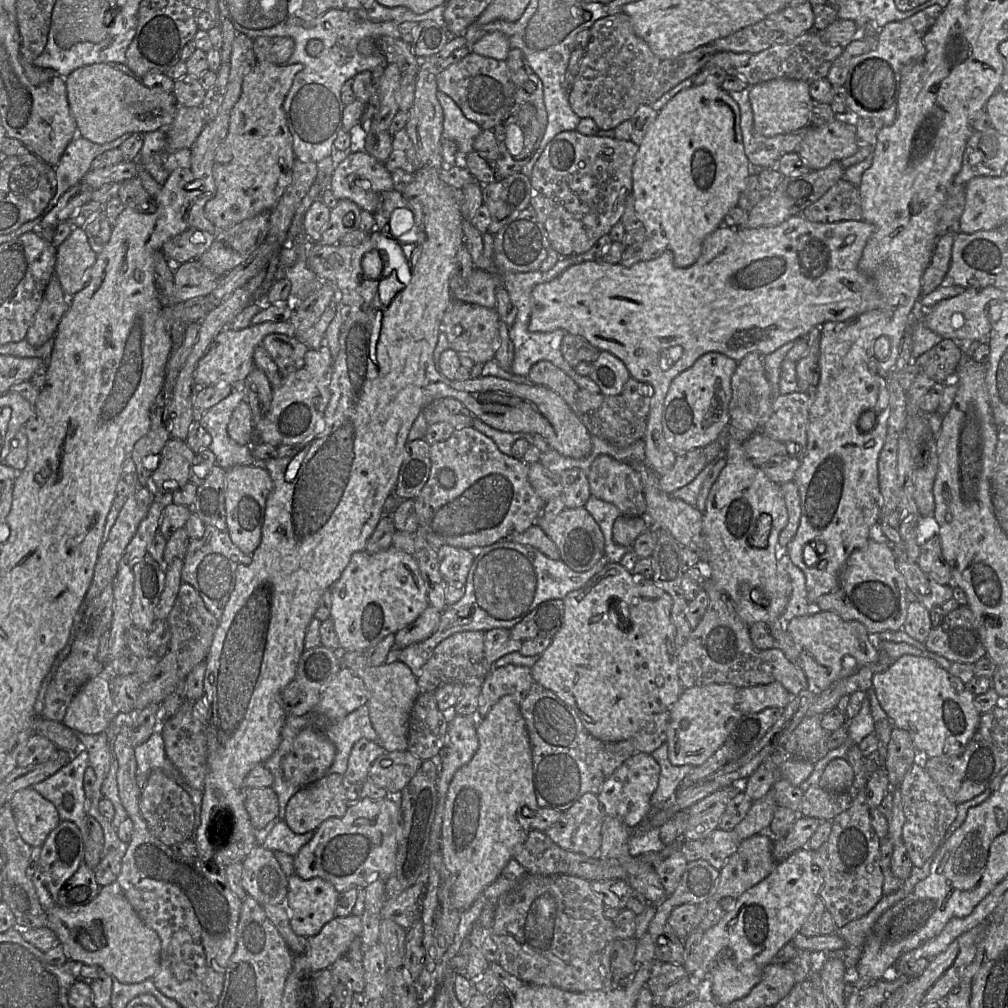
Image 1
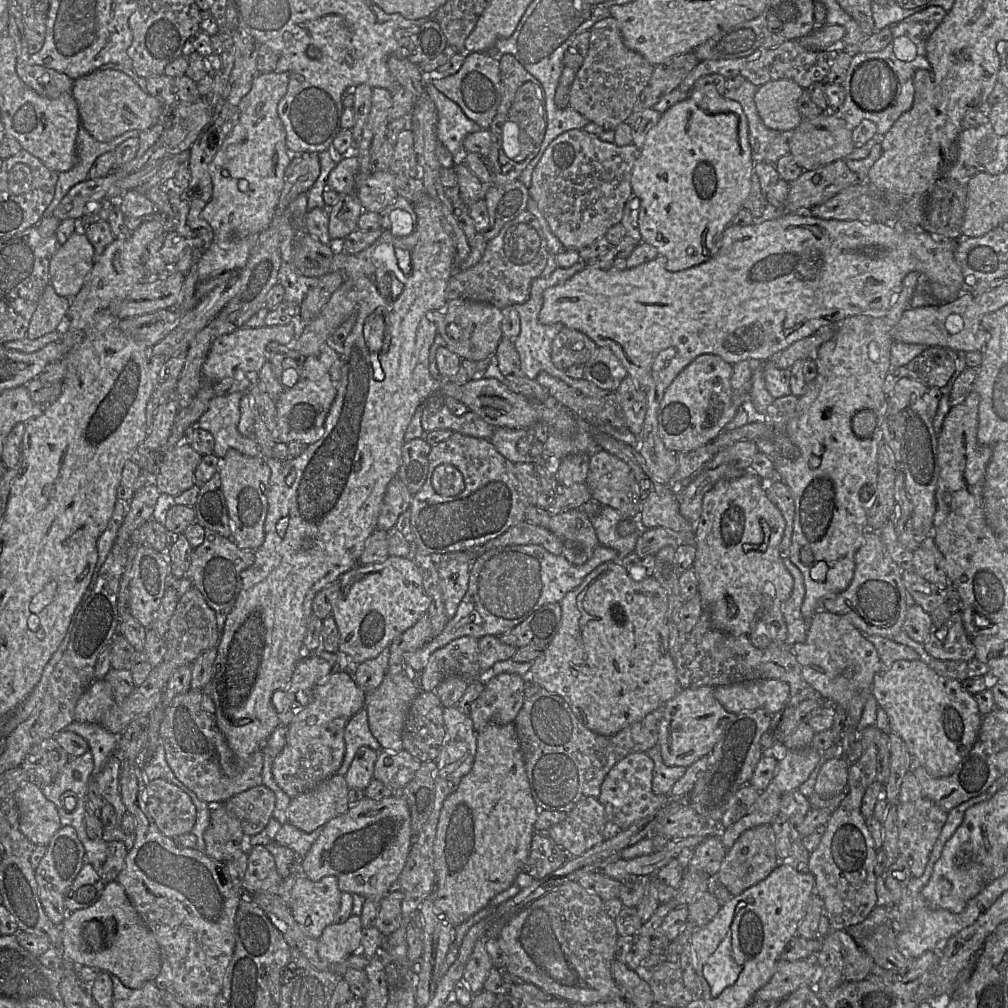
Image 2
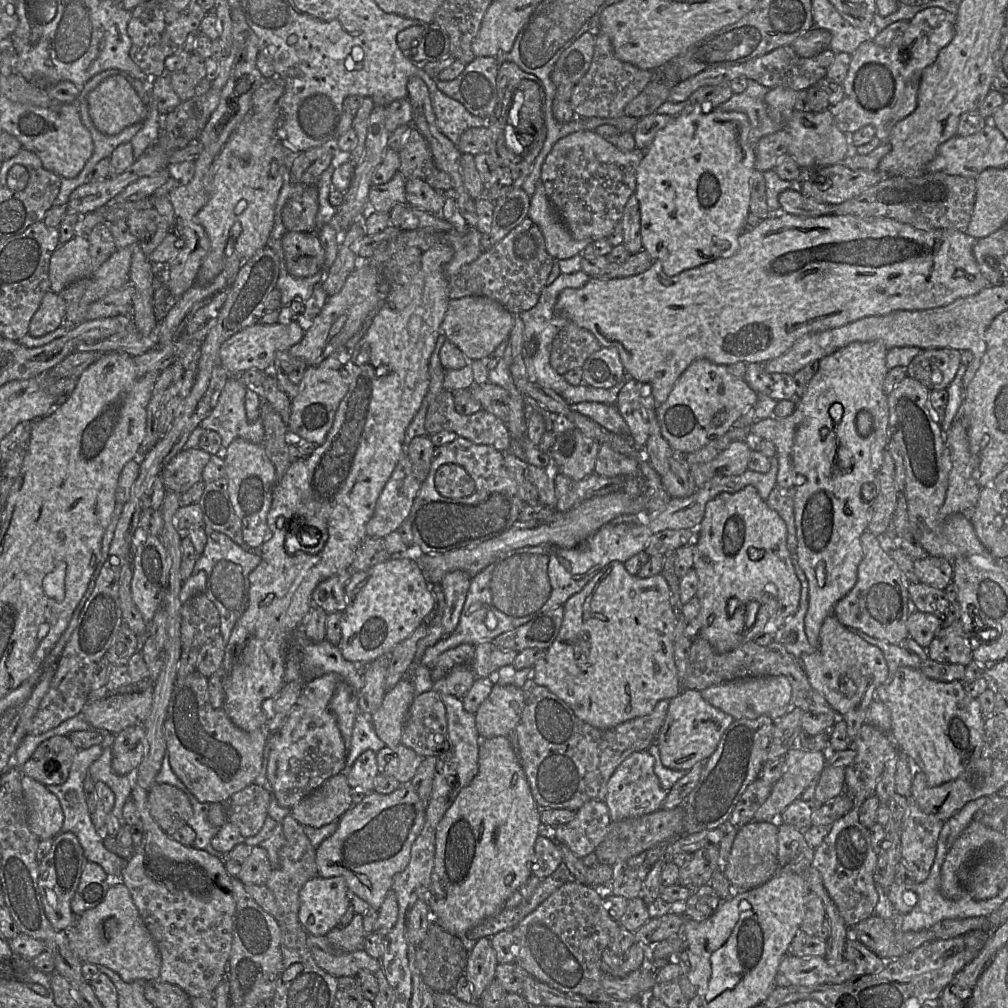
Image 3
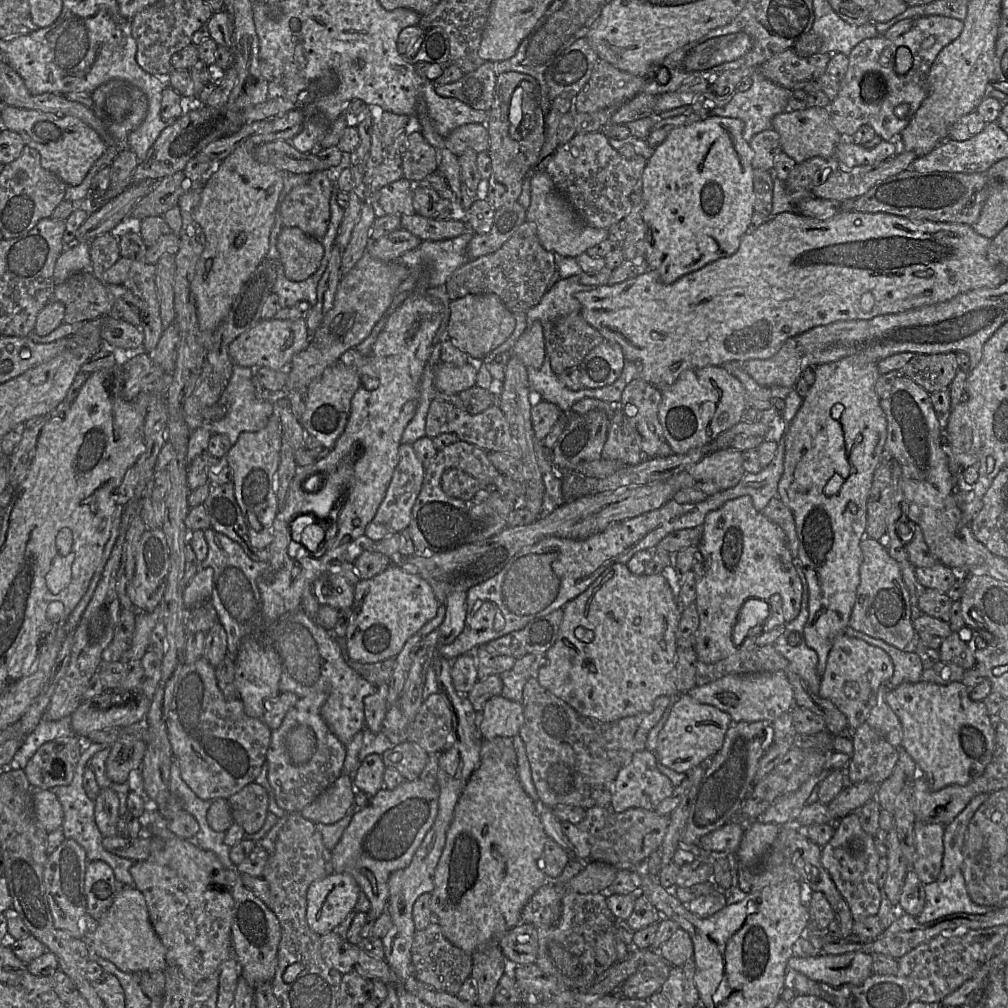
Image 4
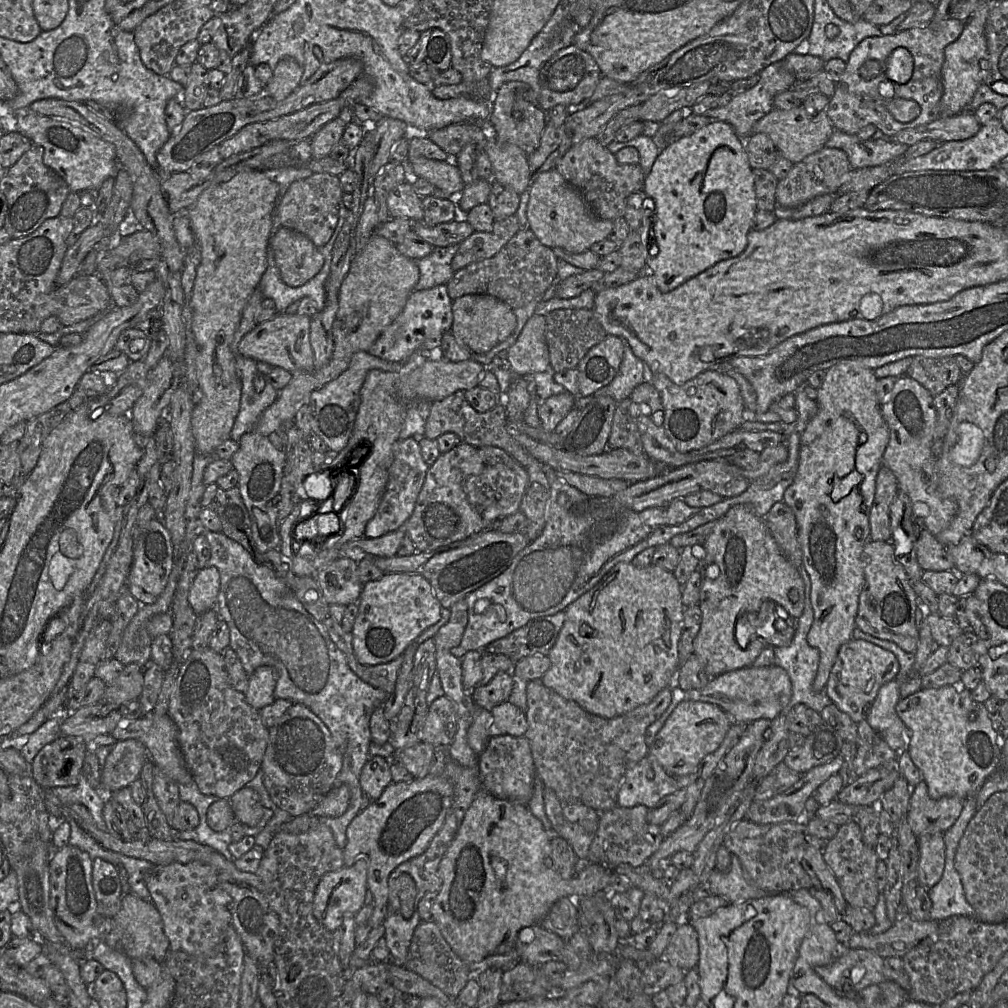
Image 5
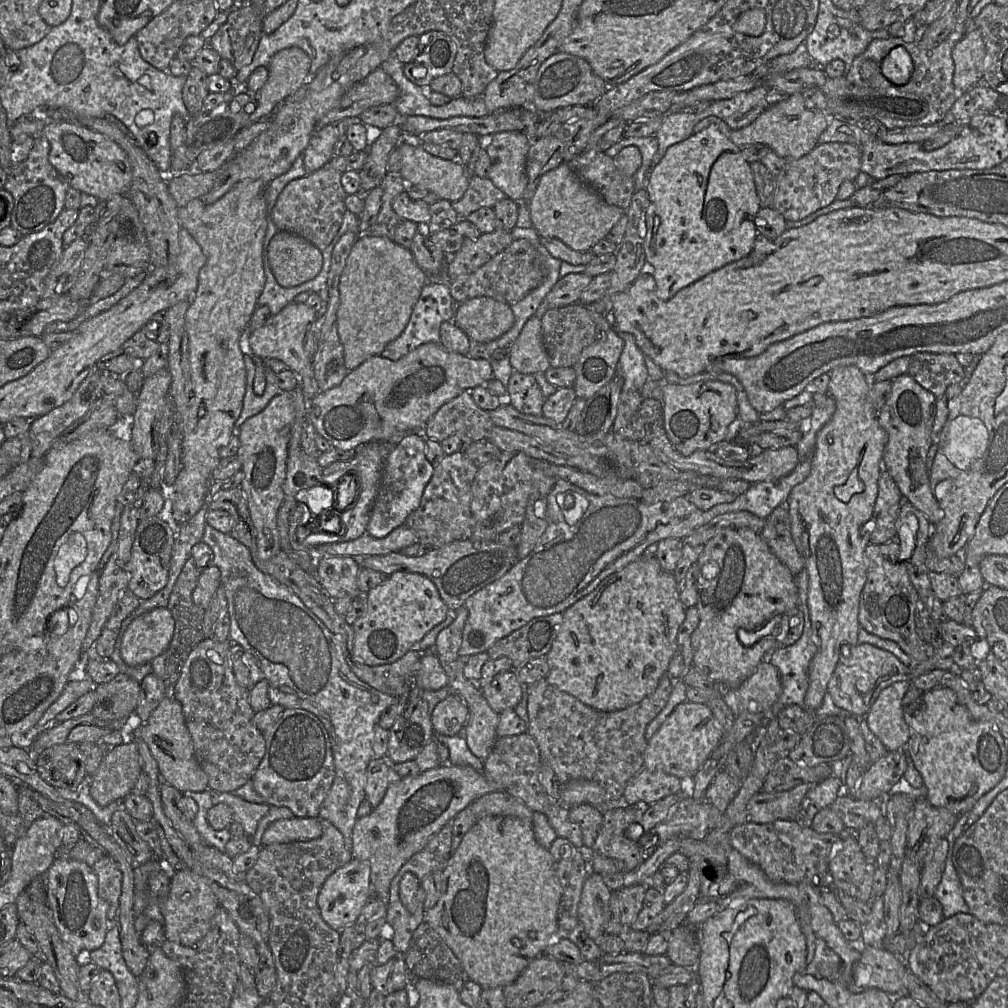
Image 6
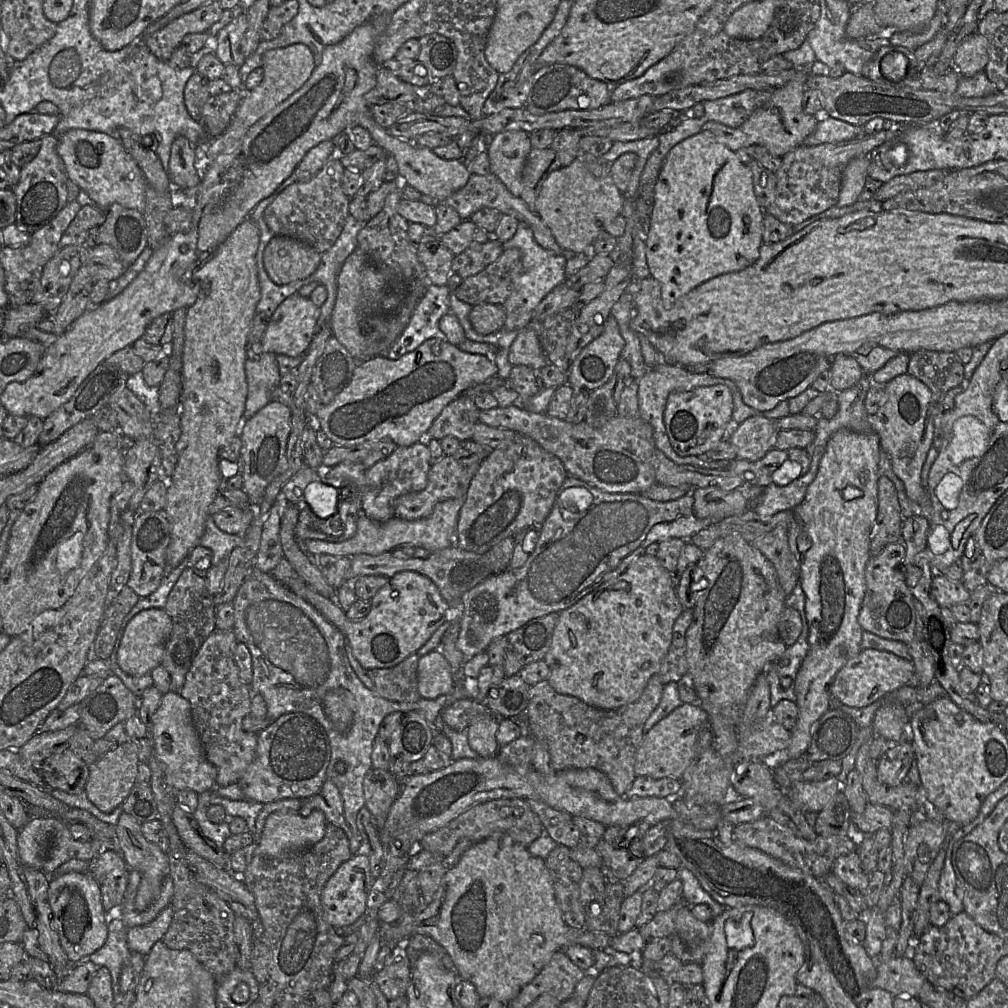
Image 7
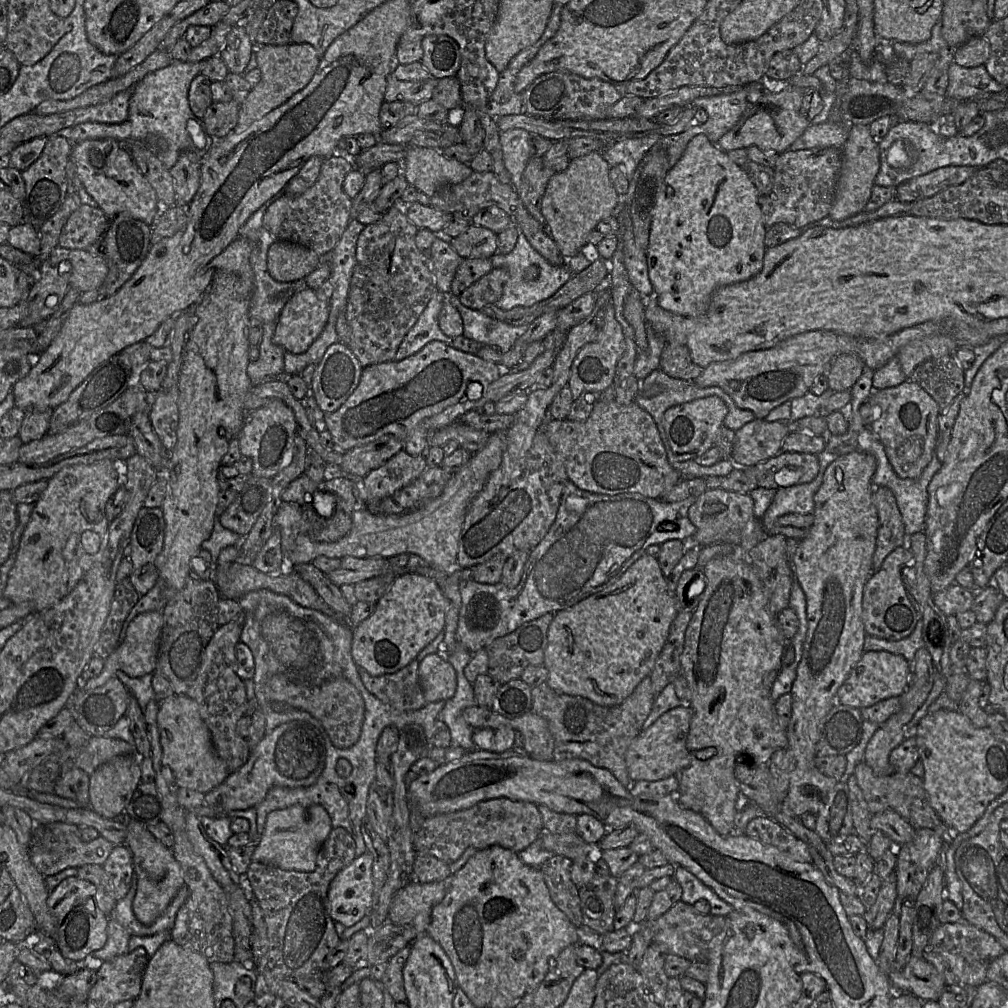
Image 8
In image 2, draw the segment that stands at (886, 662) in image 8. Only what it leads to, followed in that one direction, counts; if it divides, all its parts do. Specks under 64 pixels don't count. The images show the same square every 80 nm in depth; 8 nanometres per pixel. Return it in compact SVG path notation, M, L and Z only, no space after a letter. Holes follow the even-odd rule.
M819 609L807 624L805 642L791 646L800 665L804 680L818 691L823 700L840 705L847 714L847 732L840 740L841 758L851 750L858 740L856 729L864 705L871 695L874 676L881 672L878 652L851 622L846 618Z

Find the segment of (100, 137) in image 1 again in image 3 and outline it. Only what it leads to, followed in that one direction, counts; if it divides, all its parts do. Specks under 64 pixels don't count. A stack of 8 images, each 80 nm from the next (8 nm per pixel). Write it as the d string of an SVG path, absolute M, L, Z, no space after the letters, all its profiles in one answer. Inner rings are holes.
M113 75L101 82L88 97L89 115L103 134L115 135L126 127L143 122L148 107L128 80Z

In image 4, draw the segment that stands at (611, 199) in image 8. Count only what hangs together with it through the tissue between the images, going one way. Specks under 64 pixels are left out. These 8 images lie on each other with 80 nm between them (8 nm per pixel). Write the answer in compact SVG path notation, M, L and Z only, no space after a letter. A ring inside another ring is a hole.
M546 171L533 172L531 175L531 196L526 221L535 224L542 246L562 257L575 258L608 239L608 230L588 226L581 220L569 201L556 189Z

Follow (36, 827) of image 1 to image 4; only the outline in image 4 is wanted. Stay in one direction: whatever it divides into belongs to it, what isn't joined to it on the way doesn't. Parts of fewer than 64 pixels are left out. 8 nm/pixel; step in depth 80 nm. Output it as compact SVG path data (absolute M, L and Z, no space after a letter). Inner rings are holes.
M33 789L33 805L37 822L50 833L62 826L64 812L56 795L48 789Z

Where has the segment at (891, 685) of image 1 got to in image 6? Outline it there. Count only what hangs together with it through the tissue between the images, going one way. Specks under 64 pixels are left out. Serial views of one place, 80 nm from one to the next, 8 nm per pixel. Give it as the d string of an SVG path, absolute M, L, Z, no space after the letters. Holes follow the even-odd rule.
M939 686L923 692L903 708L903 716L909 727L909 739L904 751L912 759L924 783L915 790L924 790L925 787L925 798L934 807L946 808L957 816L968 813L1003 778L1007 765L1007 741L993 723L972 718L952 689Z

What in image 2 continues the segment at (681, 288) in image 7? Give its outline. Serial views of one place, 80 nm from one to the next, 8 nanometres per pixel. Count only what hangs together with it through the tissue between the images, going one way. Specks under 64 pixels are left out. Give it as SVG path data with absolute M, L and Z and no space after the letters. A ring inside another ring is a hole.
M707 86L700 90L691 90L688 98L674 104L662 113L658 123L647 133L644 146L640 150L640 156L633 166L631 176L632 193L639 199L638 221L642 241L654 246L659 255L667 258L666 269L668 271L681 271L709 260L718 250L721 236L726 227L730 225L736 213L744 208L744 201L750 191L754 165L748 132L748 120L741 105L735 100L726 99L723 95L720 95L714 86Z

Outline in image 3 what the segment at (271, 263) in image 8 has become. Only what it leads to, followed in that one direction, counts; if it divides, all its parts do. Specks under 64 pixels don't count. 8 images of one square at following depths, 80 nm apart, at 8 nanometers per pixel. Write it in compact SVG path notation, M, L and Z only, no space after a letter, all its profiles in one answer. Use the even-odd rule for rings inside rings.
M287 231L281 243L291 276L306 278L323 270L325 251L316 233Z

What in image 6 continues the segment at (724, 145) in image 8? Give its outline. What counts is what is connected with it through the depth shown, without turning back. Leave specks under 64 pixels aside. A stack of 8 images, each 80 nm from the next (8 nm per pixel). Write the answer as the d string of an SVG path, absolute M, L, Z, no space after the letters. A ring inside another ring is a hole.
M795 93L786 100L769 106L752 123L739 130L732 130L720 118L709 116L695 125L694 133L698 133L711 125L716 125L739 148L749 144L760 143L768 146L778 156L786 160L796 160L816 147L818 138L827 128L828 123L828 114L808 111L805 108L802 93Z

